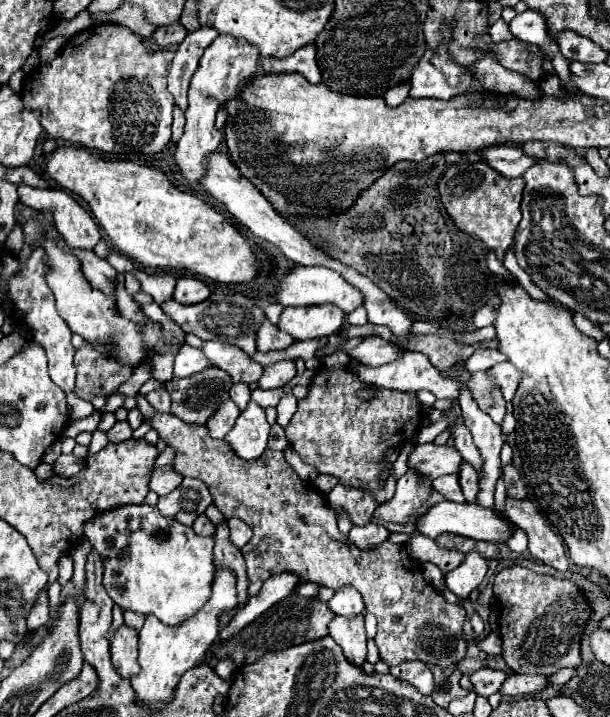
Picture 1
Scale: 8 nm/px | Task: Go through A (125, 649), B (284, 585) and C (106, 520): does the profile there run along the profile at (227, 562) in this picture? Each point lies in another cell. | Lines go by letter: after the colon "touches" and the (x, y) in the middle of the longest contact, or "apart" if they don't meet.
A: apart
B: touches (245, 603)
C: touches (213, 553)

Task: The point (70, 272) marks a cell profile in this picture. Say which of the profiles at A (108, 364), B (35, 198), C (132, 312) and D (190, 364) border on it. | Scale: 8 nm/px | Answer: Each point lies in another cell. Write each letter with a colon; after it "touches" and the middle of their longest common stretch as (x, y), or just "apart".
A: touches (118, 362)
B: touches (52, 215)
C: touches (126, 316)
D: touches (173, 363)

